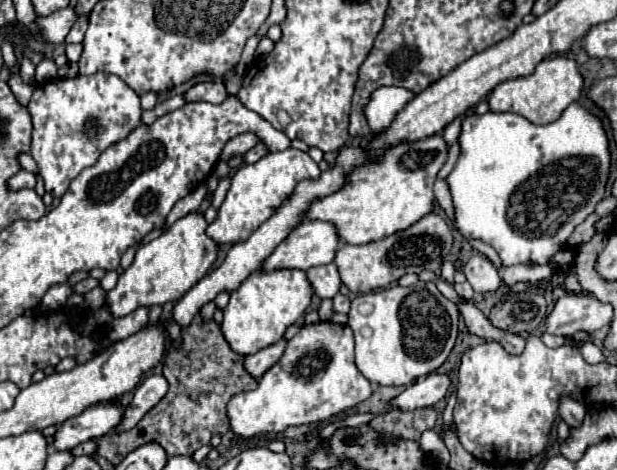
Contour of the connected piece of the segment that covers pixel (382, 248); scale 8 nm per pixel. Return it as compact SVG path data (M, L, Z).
M429 213L409 229L397 231L381 241L365 245L341 245L335 257L341 281L353 293L367 293L371 289L383 289L395 283L405 273L421 273L423 269L439 271L441 263L453 249L453 233L447 221L439 213Z

